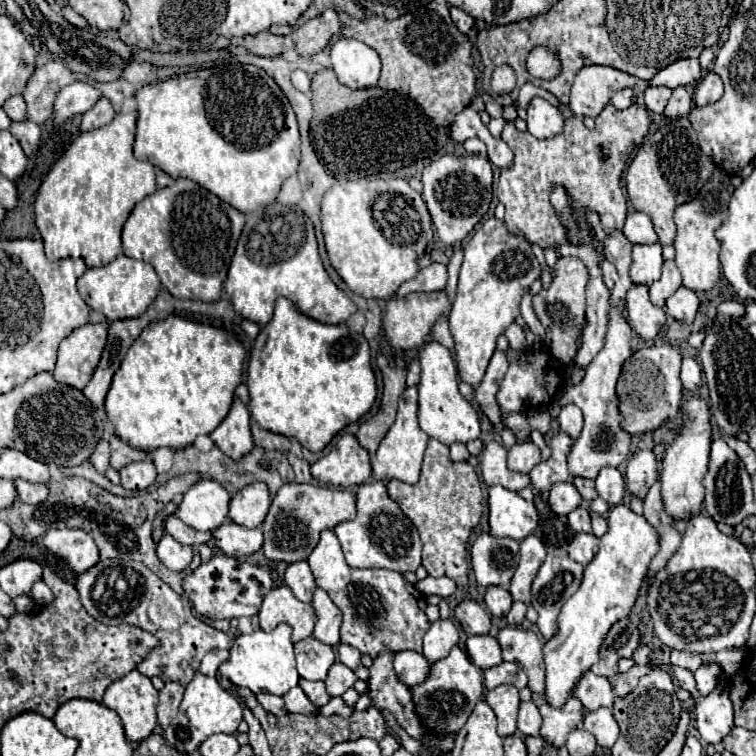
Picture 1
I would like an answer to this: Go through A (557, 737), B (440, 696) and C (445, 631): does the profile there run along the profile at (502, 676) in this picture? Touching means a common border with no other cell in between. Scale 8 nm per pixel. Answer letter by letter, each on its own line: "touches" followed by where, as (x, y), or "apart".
A: apart
B: touches (483, 680)
C: apart

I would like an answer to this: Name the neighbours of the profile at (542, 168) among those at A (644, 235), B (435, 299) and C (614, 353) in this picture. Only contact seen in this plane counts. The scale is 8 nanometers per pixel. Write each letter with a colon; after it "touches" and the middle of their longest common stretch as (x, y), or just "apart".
A: touches (625, 219)
B: apart
C: touches (608, 233)

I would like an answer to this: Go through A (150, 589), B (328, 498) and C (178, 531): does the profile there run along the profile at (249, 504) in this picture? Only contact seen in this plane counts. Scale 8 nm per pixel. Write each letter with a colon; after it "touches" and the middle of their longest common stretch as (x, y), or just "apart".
A: apart
B: touches (267, 512)
C: apart

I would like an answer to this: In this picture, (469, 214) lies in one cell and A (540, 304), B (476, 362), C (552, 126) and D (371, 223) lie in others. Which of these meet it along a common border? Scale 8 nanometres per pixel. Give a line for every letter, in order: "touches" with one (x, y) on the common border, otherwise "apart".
A: apart
B: touches (471, 232)
C: apart
D: touches (430, 215)

